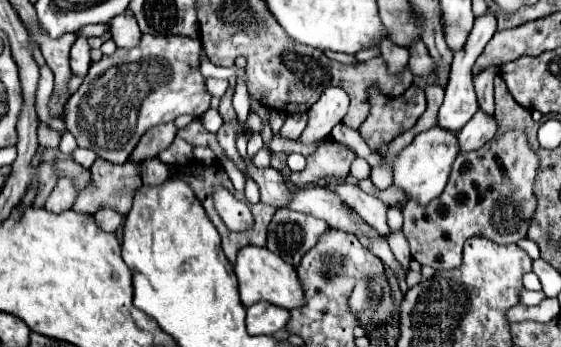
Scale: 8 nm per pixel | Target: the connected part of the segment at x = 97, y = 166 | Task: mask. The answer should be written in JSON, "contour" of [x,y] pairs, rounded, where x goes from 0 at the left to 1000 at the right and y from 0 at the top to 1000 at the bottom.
{"contour":[[[171,458],[160,493],[168,527],[139,556],[128,602],[168,620],[175,602],[196,597],[225,625],[235,591],[235,562],[253,527],[246,510],[246,476],[235,464],[203,476],[189,458]]]}

